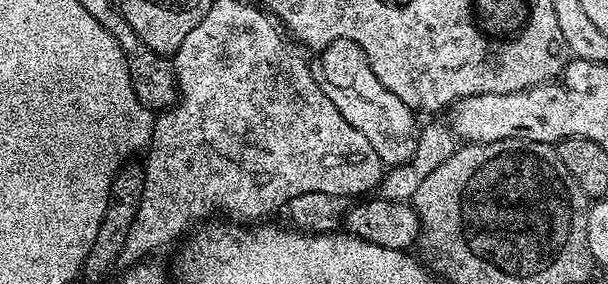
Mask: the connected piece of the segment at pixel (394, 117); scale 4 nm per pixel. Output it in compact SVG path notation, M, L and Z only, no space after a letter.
M337 40L318 51L317 58L319 63L316 61L313 69L321 92L325 92L345 120L349 120L349 124L373 144L373 152L377 152L384 167L400 166L409 161L413 152L417 152L419 139L420 127L415 126L416 111L397 100L397 96L377 80L377 72L373 72L363 49L349 40Z

